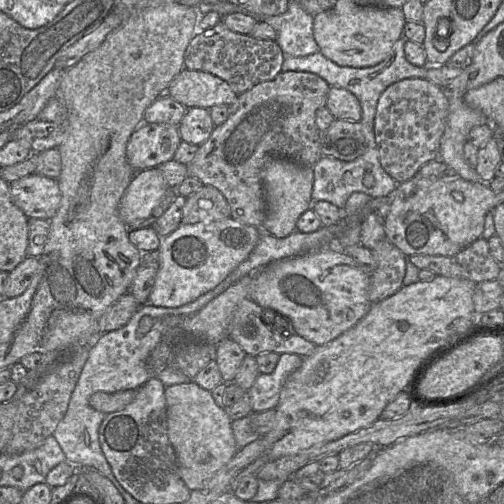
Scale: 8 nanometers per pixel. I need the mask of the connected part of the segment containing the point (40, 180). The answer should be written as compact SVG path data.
M34 173L9 186L14 203L28 218L50 220L59 208L61 192L57 179Z

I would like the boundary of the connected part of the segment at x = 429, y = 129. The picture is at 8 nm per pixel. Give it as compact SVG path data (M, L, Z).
M408 78L390 85L380 96L374 120L382 168L398 183L413 178L425 163L440 154L449 102L438 85L425 78Z

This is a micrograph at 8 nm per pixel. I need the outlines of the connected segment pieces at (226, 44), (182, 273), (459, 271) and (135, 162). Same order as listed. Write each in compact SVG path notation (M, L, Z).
M222 21L196 34L184 57L185 69L208 72L223 79L238 96L259 83L273 80L284 62L284 53L276 41L233 32Z
M232 217L211 223L181 224L168 236L161 238L158 248L160 266L148 303L159 307L176 308L196 300L215 288L252 252L263 227L238 222Z
M483 237L454 256L411 255L409 260L420 270L431 270L436 275L471 280L475 283L486 280L497 280L502 264L494 259L490 253L488 240Z
M142 123L127 144L127 160L136 172L158 167L173 160L181 141L178 126Z

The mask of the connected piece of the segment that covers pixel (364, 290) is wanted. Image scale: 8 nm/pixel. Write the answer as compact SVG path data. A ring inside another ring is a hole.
M321 249L264 267L253 280L249 298L288 319L296 334L318 346L334 340L369 312L369 284L367 266L344 252Z

